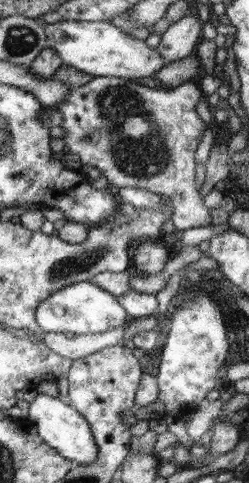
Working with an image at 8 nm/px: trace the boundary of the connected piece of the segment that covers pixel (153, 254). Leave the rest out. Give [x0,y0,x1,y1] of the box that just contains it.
[131,241,168,275]

